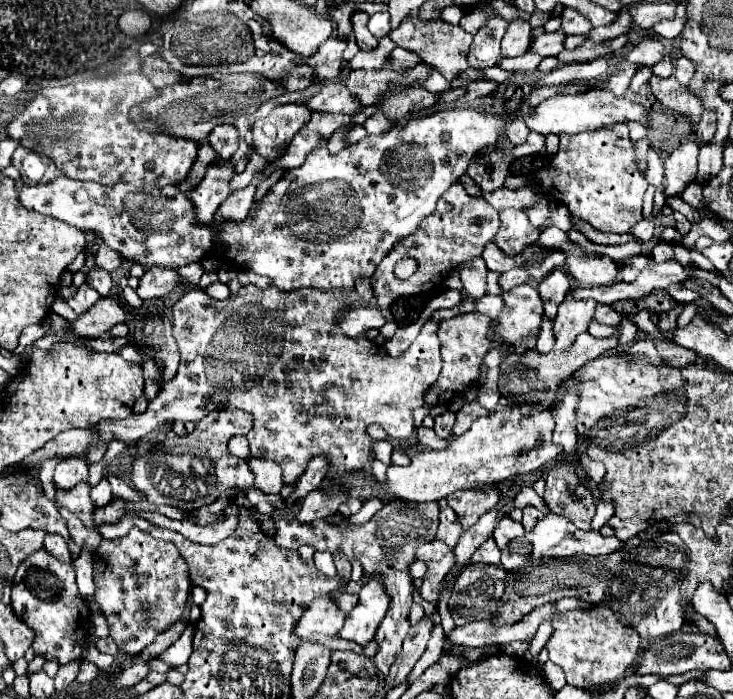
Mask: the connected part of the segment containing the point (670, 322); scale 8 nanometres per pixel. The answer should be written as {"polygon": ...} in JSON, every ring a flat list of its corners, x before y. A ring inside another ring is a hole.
{"polygon":[[677,303,675,305,675,309,673,311,669,311,669,313,663,313,661,317,659,317,659,323,657,323,658,328,662,332,669,332,675,329,675,319,677,319,677,315,683,311,683,303]]}

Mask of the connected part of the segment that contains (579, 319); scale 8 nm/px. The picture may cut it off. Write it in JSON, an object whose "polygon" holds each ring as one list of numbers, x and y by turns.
{"polygon":[[565,297,559,305,559,313,553,321,553,351,565,353,577,339,579,333,585,333,593,321,597,303,595,301,575,301,573,297]]}

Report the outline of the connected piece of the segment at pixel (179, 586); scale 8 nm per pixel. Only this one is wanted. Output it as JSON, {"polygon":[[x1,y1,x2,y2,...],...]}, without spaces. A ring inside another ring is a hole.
{"polygon":[[131,529,123,539,105,539,93,557,93,567,93,601,103,611,109,635,121,653,139,655,153,643,157,633,181,619,189,601,191,583,187,565,173,543,151,539,147,533],[139,609,157,609,157,615,141,615]]}

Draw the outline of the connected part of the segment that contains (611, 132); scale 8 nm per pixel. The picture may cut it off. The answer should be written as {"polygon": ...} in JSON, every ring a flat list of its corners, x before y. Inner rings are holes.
{"polygon":[[605,127,595,131,583,131,577,135,559,135,561,145,557,155,551,157,549,165,537,173,539,193,547,199,563,203,573,217,587,221,597,231,627,233,635,223,643,219,643,195,647,191,647,179,639,173,633,159,633,141,629,139,627,127]]}

